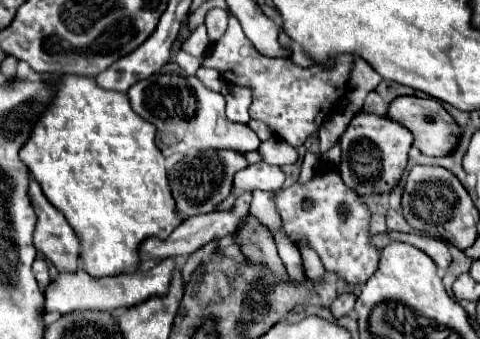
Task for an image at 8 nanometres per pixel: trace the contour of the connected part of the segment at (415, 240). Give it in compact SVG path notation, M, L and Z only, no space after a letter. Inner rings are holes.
M390 233L392 241L402 241L402 243L410 243L414 247L418 247L420 251L424 251L428 257L432 257L432 261L438 265L438 269L448 269L452 263L452 255L448 251L448 245L440 239L428 237L428 235L412 235L412 233Z

